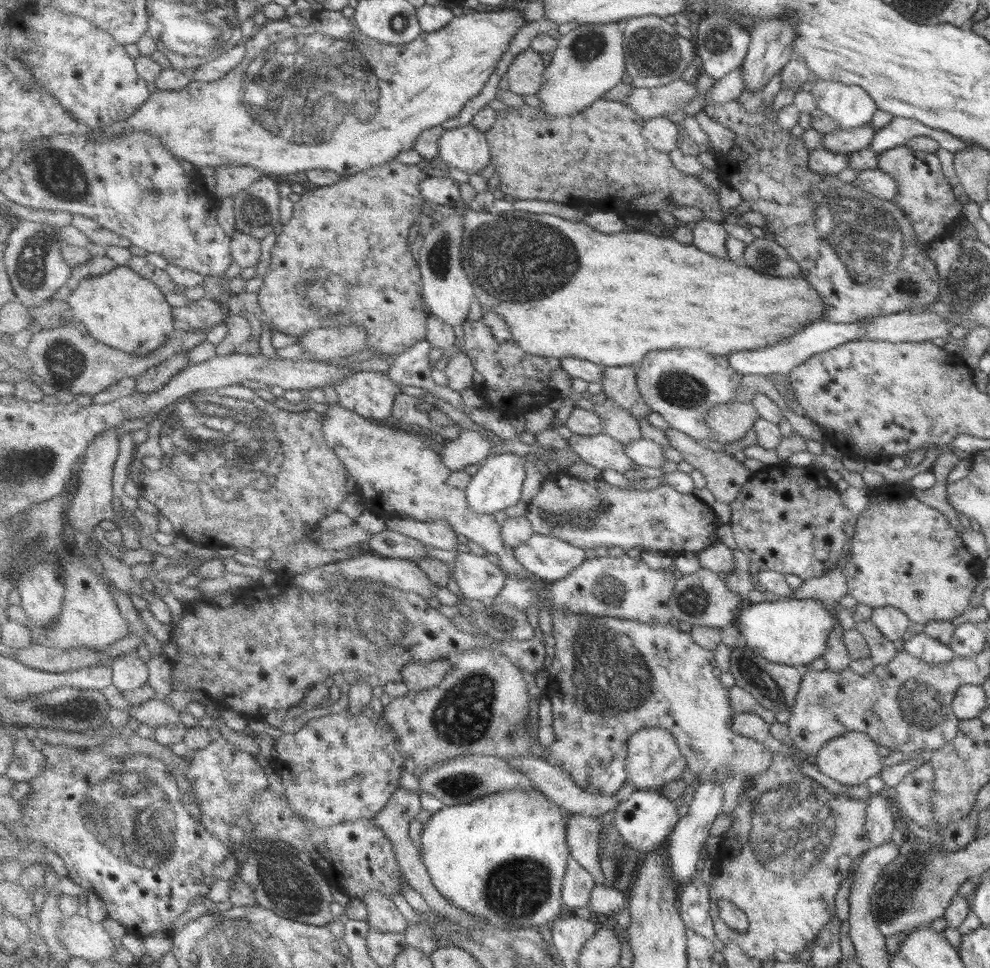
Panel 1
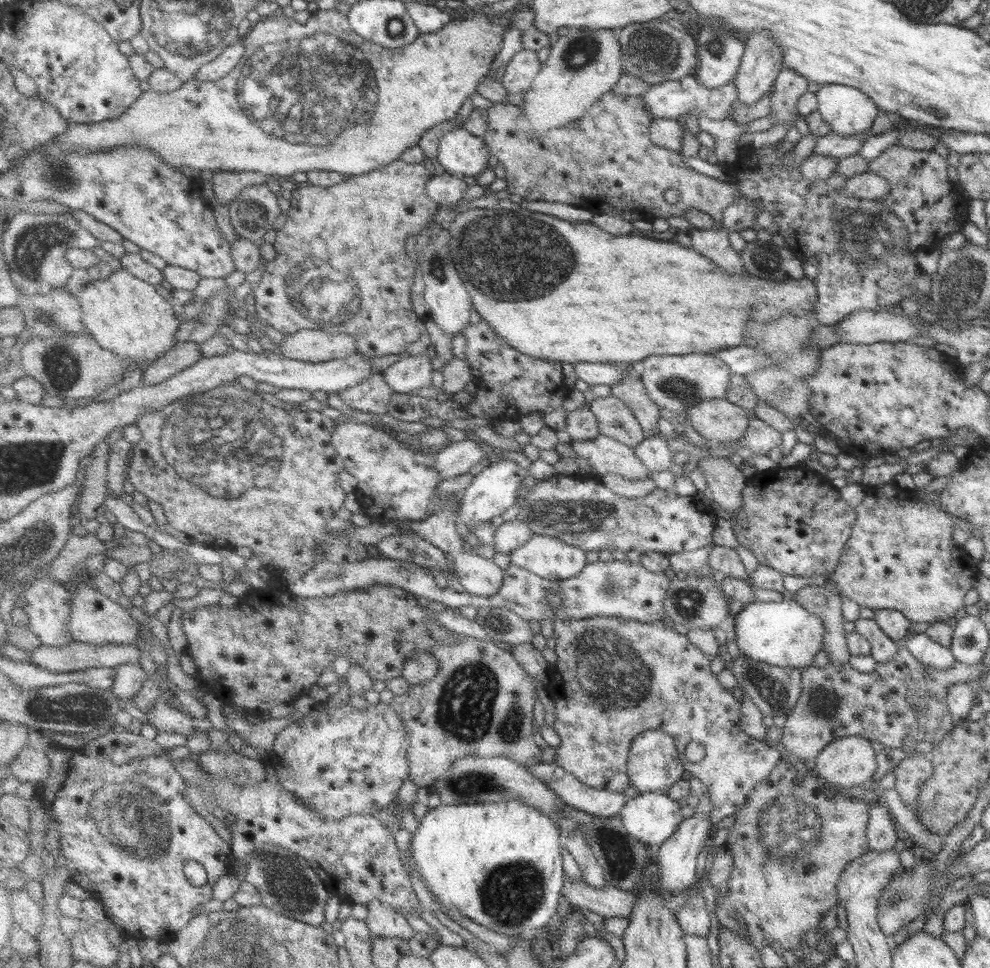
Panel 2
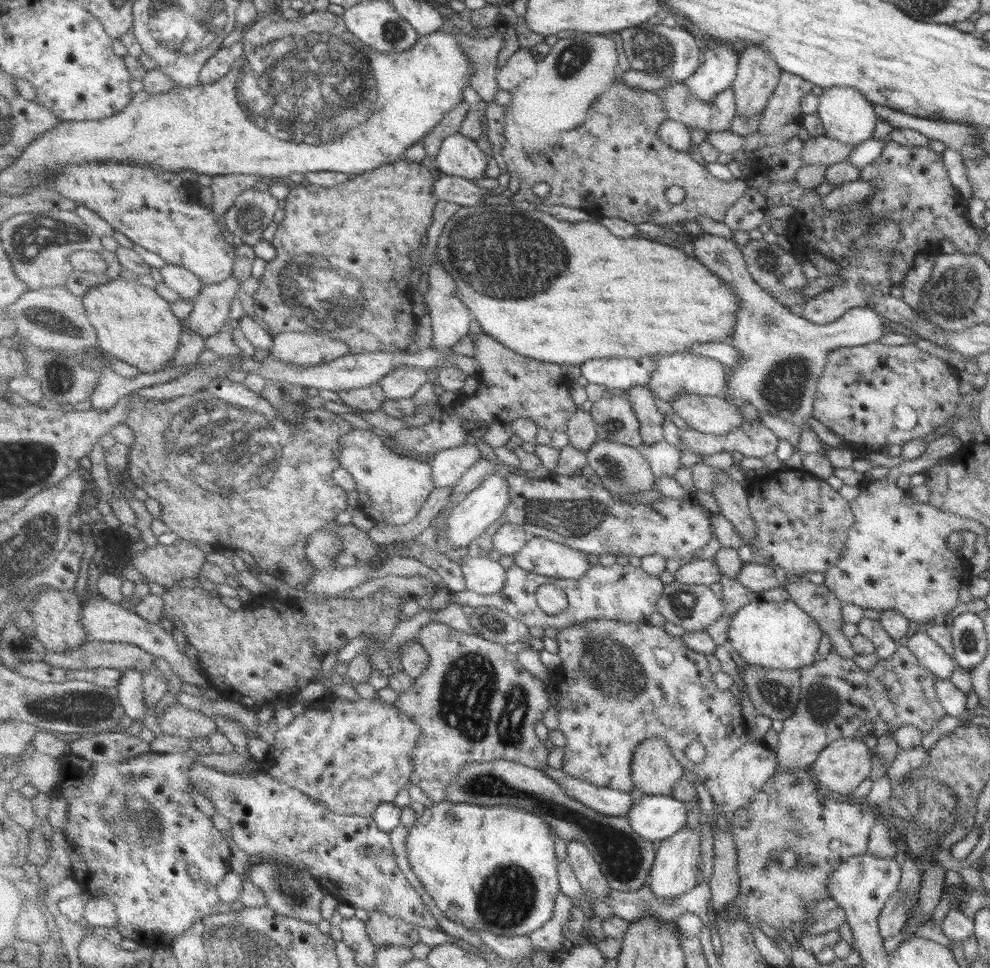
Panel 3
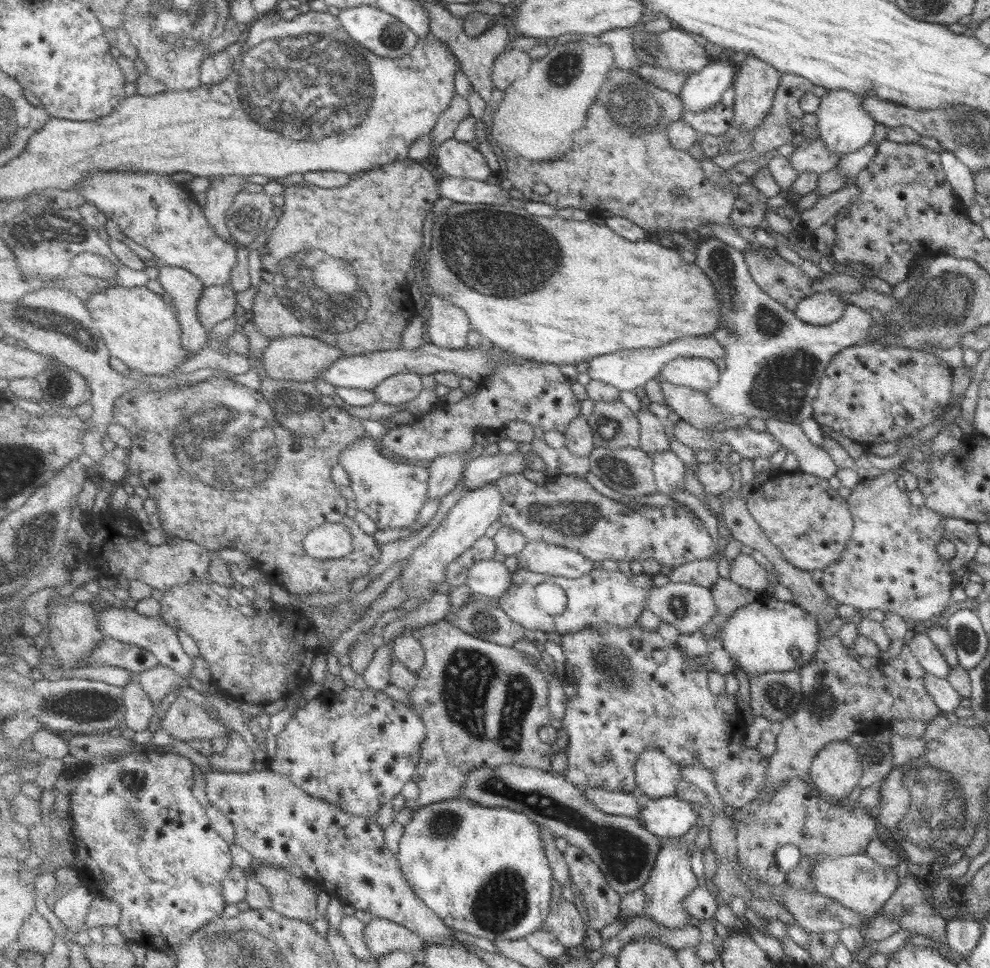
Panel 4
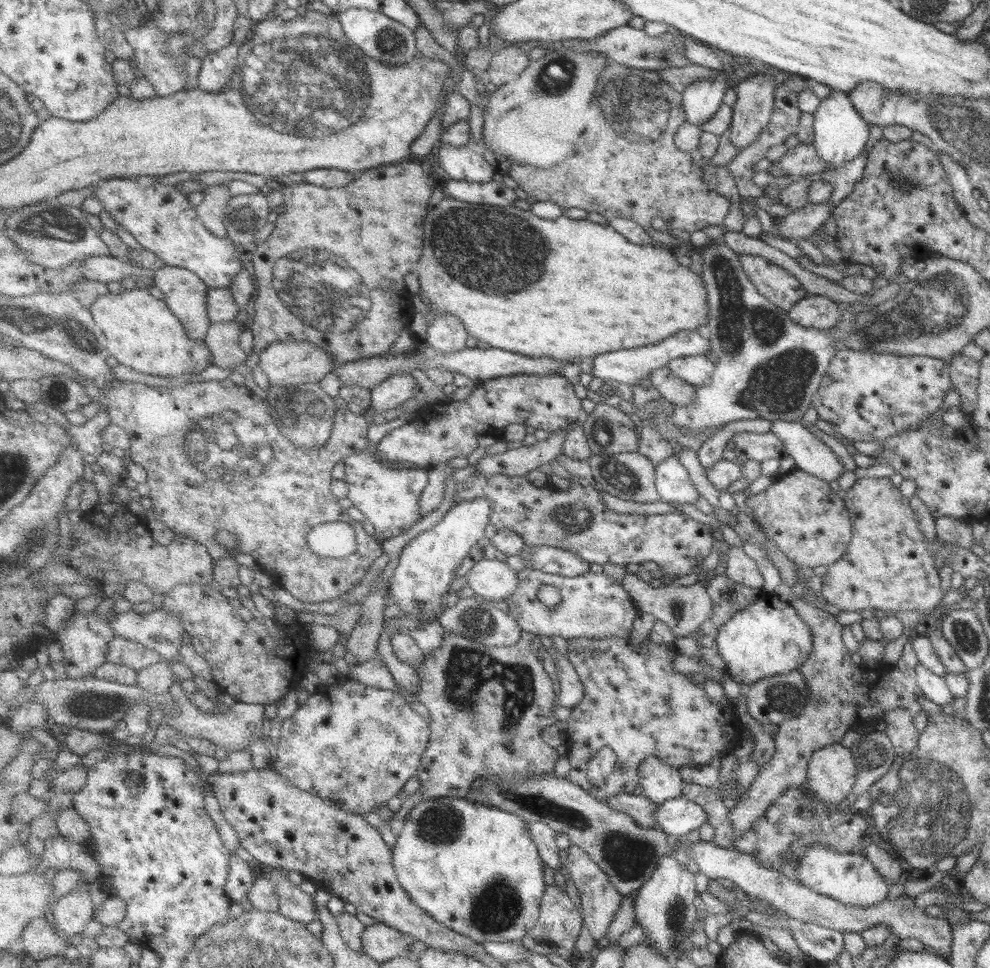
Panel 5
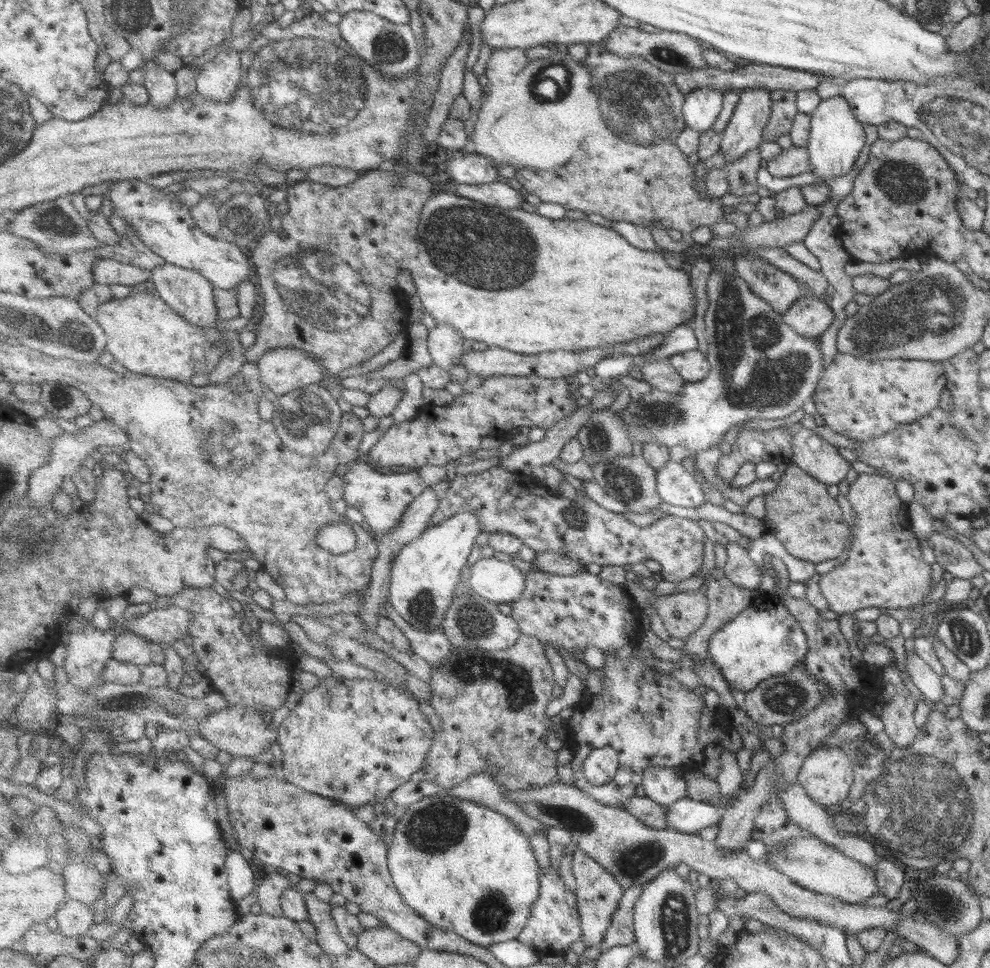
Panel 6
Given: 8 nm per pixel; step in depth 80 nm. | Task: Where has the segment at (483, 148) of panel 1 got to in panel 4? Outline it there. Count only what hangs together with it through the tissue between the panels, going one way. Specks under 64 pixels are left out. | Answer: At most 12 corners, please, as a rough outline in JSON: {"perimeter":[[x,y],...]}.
{"perimeter":[[448,140],[437,150],[449,177],[496,176],[476,143]]}

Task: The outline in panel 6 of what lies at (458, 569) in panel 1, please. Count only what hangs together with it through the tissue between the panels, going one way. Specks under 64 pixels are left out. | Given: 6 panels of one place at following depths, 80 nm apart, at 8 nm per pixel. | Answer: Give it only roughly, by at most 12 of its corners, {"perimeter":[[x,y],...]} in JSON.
{"perimeter":[[483,558],[471,569],[470,589],[508,604],[526,594],[524,572]]}

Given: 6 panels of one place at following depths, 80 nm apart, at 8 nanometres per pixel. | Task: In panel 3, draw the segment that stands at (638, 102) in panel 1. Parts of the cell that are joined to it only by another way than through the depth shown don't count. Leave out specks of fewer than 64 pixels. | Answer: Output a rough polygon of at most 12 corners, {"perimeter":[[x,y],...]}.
{"perimeter":[[687,81],[661,90],[670,119],[728,132],[738,114],[734,87],[710,102]]}

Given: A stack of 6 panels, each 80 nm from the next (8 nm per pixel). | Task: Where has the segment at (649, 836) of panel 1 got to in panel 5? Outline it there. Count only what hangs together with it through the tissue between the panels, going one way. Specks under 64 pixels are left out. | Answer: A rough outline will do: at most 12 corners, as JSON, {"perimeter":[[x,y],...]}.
{"perimeter":[[684,796],[659,804],[660,829],[680,838],[710,823]]}

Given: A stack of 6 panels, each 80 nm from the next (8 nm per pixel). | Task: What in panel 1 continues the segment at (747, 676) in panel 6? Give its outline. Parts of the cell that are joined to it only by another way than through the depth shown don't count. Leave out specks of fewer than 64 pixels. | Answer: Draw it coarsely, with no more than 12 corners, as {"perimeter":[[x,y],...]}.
{"perimeter":[[816,599],[747,603],[742,644],[803,669],[823,657],[834,618]]}

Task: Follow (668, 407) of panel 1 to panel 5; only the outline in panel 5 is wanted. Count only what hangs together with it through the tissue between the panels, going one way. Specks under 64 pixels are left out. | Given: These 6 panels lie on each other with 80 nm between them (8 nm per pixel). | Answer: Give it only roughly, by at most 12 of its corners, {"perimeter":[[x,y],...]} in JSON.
{"perimeter":[[704,354],[669,367],[694,386],[708,386],[717,365]]}

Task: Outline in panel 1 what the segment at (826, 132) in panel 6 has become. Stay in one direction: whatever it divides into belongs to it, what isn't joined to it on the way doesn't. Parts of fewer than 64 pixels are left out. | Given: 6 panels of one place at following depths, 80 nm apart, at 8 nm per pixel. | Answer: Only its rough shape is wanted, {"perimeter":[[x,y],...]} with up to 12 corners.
{"perimeter":[[814,77],[812,93],[840,130],[870,124],[872,97],[858,85]]}

